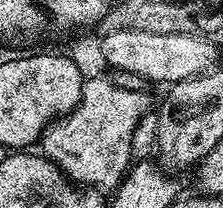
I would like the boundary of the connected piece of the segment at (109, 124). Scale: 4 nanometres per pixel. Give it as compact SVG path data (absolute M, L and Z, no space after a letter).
M111 77L91 78L84 84L84 95L70 113L63 115L44 131L43 157L55 162L69 179L92 188L115 188L120 185L125 167L112 166L112 150L131 143L134 128L149 113L145 91L127 91L113 85Z

